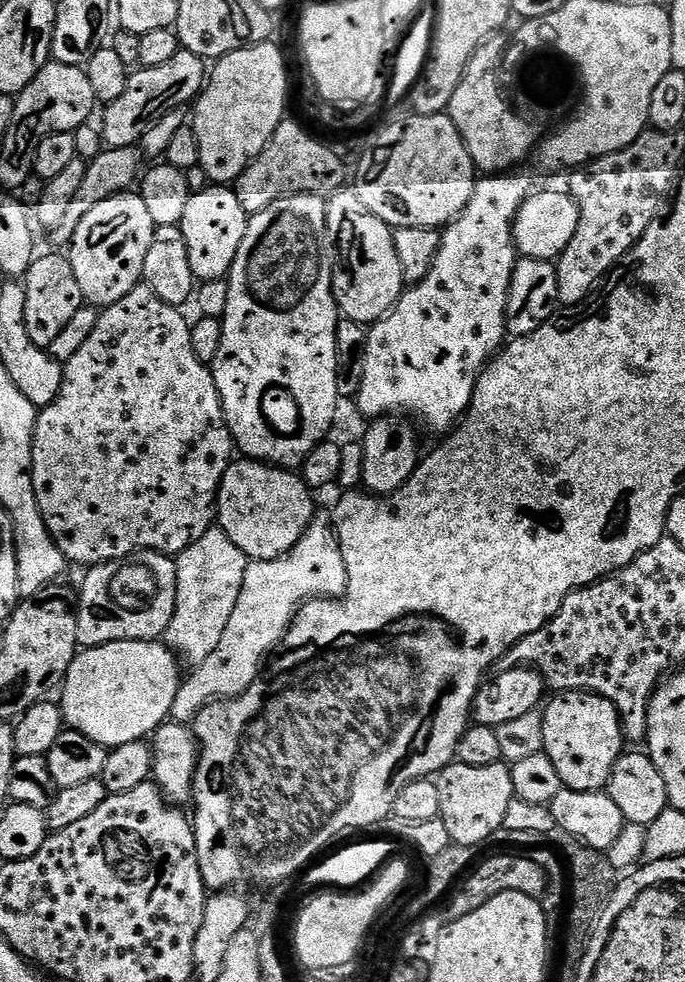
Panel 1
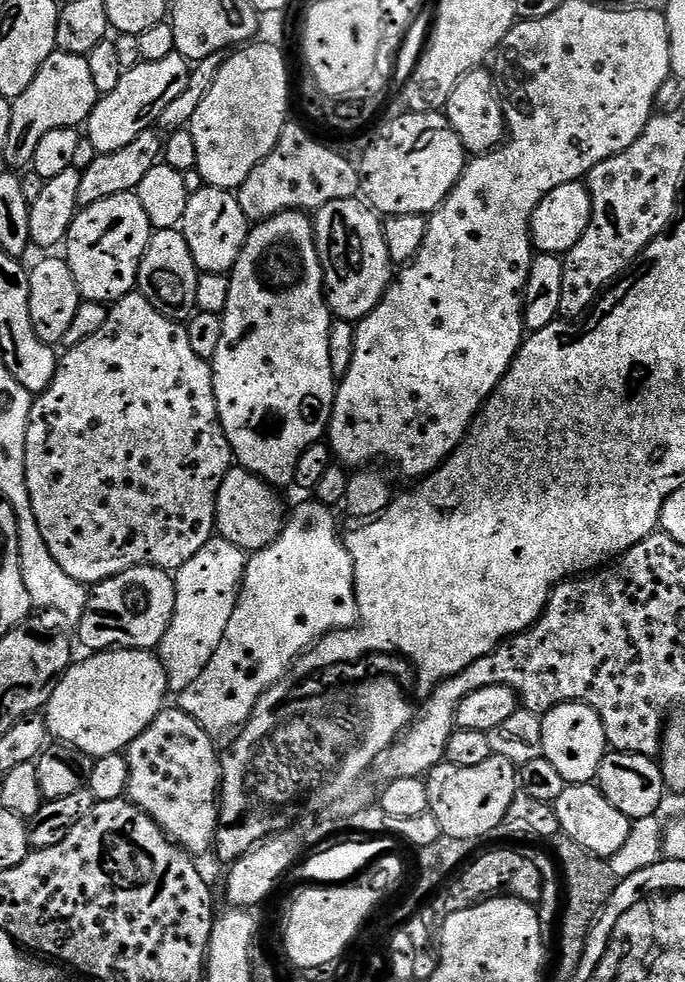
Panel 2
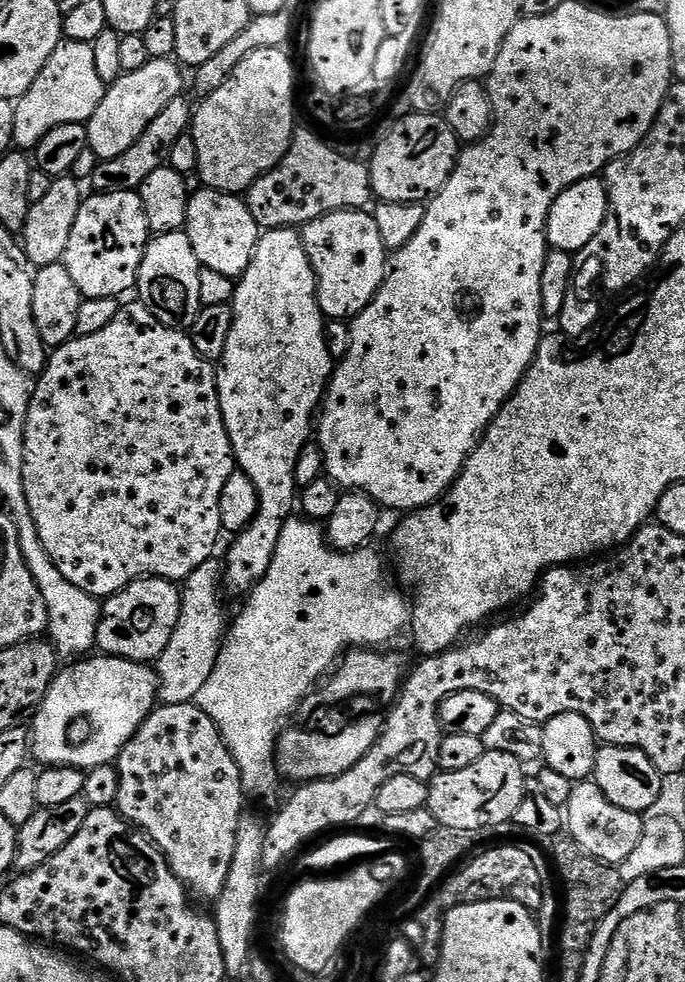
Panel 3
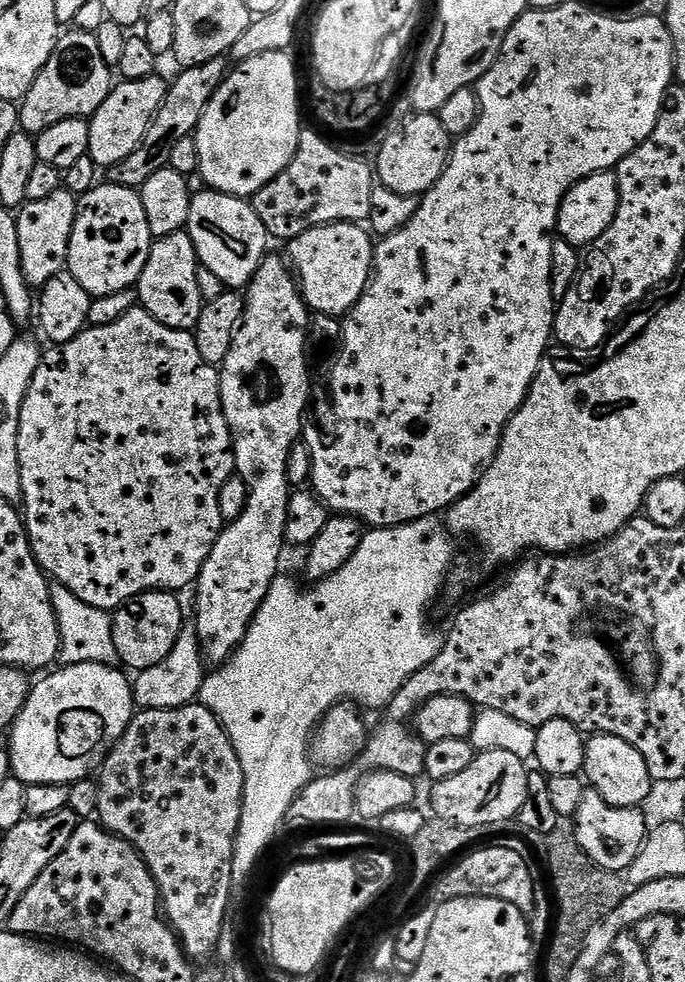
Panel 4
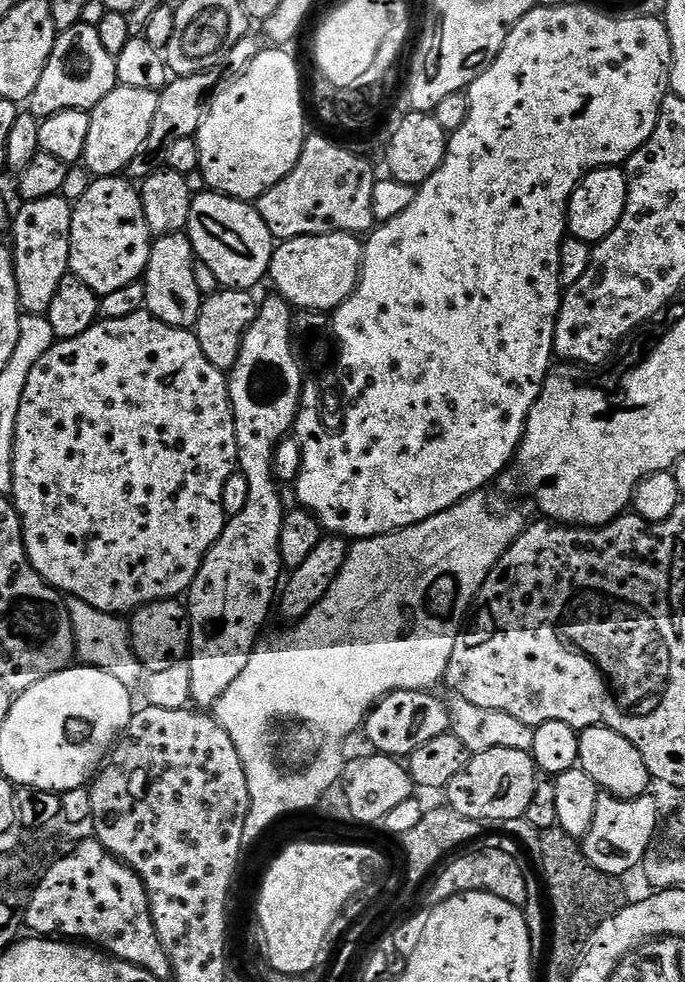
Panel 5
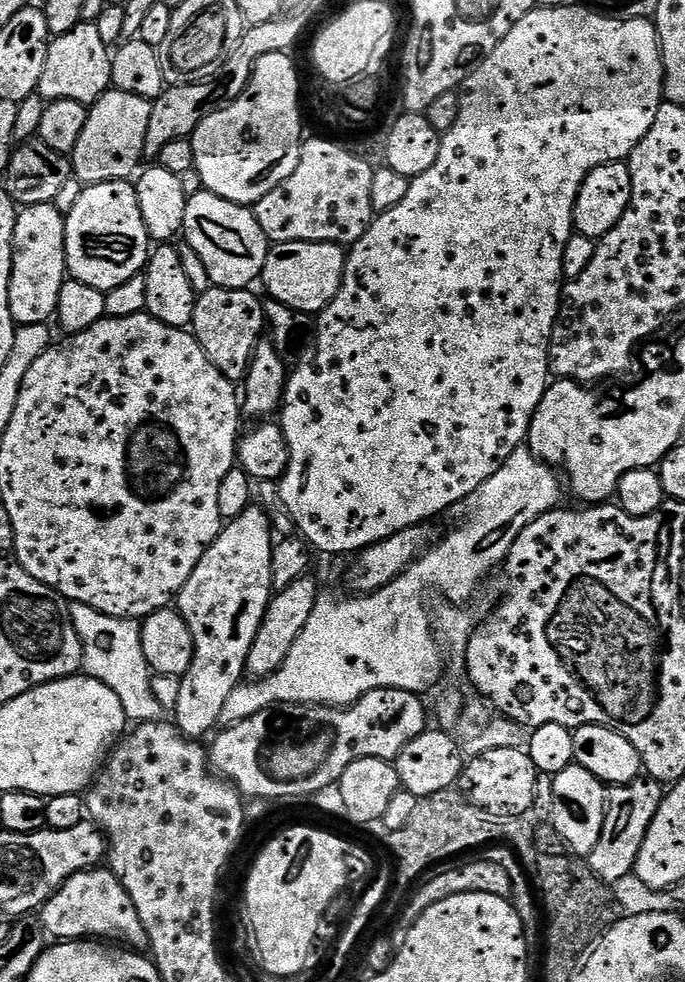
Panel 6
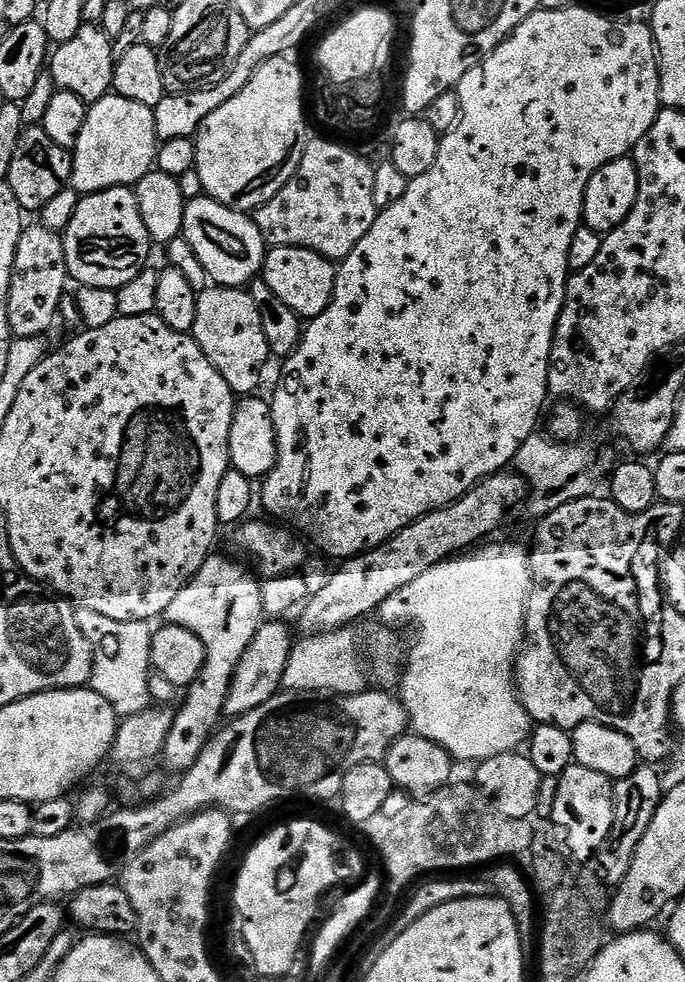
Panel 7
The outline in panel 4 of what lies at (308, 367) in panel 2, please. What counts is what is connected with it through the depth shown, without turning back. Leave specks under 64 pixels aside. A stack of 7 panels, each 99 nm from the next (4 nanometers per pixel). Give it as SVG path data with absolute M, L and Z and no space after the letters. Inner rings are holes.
M275 254L265 256L264 261L258 266L254 278L248 284L246 299L244 301L244 317L240 319L240 327L236 329L236 337L230 346L230 354L226 354L223 365L219 369L222 410L226 414L226 422L232 431L232 452L236 456L236 472L242 477L248 487L248 501L246 502L246 510L242 510L240 517L231 521L217 538L216 545L210 550L210 558L206 558L206 562L200 571L200 578L194 585L194 593L196 592L196 632L200 635L201 642L204 643L202 645L202 651L205 657L211 663L213 660L213 665L216 666L223 664L224 661L230 659L236 653L236 648L246 638L248 627L258 610L258 606L262 606L262 602L268 593L268 588L281 571L280 551L286 548L284 531L286 530L286 506L288 505L290 495L290 485L288 483L288 475L286 474L286 462L290 458L290 450L301 439L300 431L304 428L304 411L308 408L308 395L312 392L312 380L308 377L310 309L308 303L305 302L304 297L300 294L297 277L294 275L289 261L283 255L280 256L275 256Z

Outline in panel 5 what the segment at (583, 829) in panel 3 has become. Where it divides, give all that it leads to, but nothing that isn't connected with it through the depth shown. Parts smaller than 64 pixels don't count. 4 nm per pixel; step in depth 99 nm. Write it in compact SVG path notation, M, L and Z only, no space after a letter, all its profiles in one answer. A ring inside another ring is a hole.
M601 794L598 806L594 806L594 822L590 822L590 830L582 838L586 858L608 876L624 878L627 872L635 868L637 871L643 865L660 821L662 824L661 812L650 794L633 800L620 800L616 796Z

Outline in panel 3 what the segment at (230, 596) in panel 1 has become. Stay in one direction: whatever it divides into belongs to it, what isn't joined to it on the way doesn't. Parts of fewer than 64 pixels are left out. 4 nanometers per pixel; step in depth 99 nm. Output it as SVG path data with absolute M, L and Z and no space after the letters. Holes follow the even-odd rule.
M216 558L202 562L202 566L194 570L194 574L183 580L178 626L174 626L170 642L166 642L166 650L162 650L162 654L154 661L160 704L191 704L195 701L198 690L206 686L206 678L210 678L214 671L226 635L220 592L222 593L222 564Z

